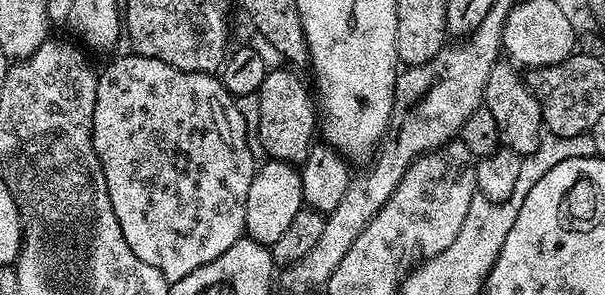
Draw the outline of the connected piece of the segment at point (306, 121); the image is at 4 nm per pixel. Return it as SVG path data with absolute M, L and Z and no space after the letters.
M267 69L264 84L260 84L258 89L260 128L256 142L262 145L267 159L300 164L316 142L316 104L308 86L306 91L305 84L294 75L297 73L293 69L285 69Z

